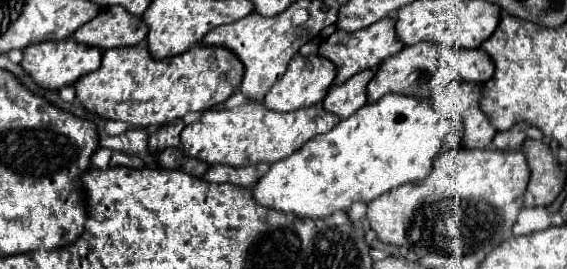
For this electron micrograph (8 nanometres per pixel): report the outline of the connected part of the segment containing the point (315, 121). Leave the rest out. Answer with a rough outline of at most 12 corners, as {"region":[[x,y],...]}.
{"region":[[322,106],[208,110],[180,150],[206,164],[288,158],[338,124]]}

